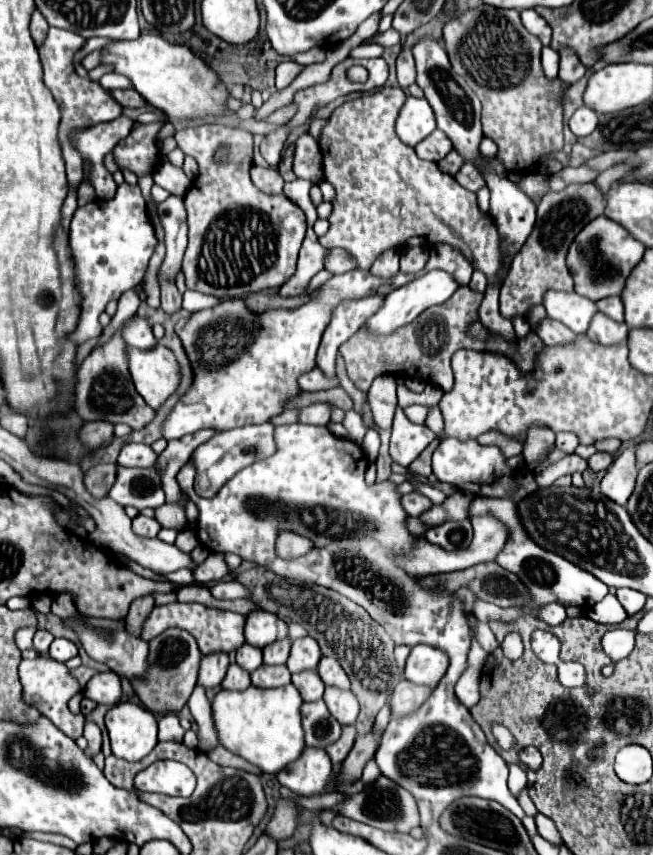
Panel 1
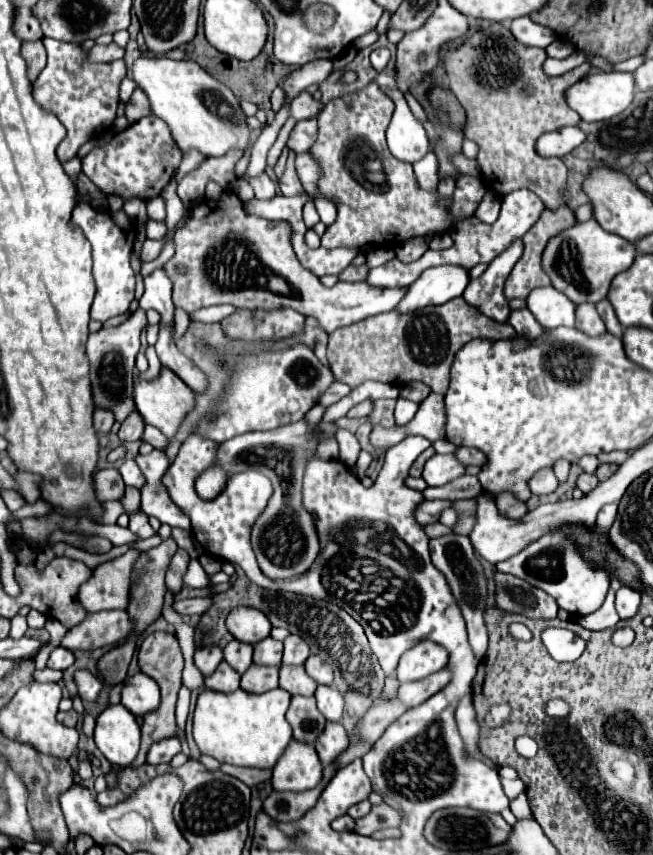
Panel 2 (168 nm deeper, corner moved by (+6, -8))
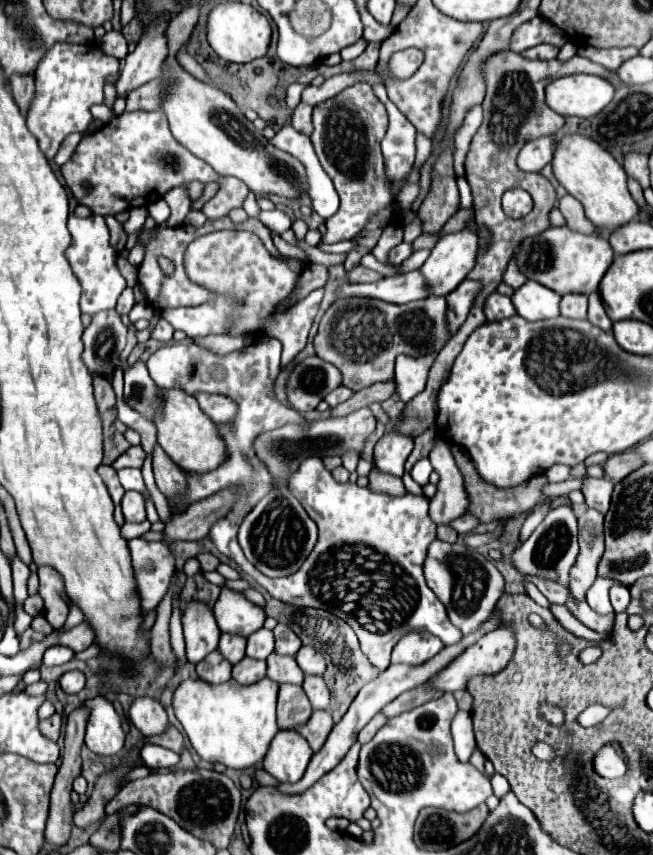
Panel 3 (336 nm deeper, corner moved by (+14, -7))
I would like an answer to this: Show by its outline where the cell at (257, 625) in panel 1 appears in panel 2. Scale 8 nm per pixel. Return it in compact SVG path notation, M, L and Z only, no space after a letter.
M234 609L226 619L228 631L234 635L234 639L256 645L258 641L270 637L270 621L260 613L258 609Z

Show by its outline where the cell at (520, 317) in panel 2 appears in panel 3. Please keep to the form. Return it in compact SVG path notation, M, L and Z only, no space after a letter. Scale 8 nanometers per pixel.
M492 292L486 302L484 302L484 314L486 314L486 320L492 322L492 320L502 320L502 318L510 318L516 314L512 302L508 296L502 296L498 292Z

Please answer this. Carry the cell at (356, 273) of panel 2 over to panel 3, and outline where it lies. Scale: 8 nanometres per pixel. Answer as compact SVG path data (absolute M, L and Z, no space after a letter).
M356 266L348 272L348 280L350 282L376 282L376 280L382 280L384 276L370 270L370 268L364 268L364 266Z

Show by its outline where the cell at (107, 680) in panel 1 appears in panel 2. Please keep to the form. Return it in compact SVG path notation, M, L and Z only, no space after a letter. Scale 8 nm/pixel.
M76 671L74 679L76 679L76 685L78 685L78 693L84 701L94 703L96 697L100 697L100 693L104 689L104 683L100 681L100 677L92 675L90 671Z

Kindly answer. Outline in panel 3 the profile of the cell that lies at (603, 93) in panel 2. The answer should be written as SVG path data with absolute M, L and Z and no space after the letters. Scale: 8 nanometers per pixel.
M592 74L556 78L546 88L546 104L560 116L596 116L612 98L616 88Z

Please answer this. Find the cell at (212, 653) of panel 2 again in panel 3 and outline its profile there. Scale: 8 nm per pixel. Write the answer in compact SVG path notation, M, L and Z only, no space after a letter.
M190 600L182 612L182 626L184 626L188 662L198 664L218 648L220 628L208 604Z

